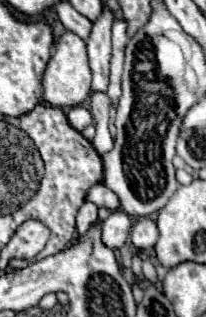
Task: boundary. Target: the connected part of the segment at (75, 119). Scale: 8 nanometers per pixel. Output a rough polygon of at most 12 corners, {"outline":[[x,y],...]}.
{"outline":[[78,105],[68,111],[68,121],[82,131],[92,123],[88,109]]}

